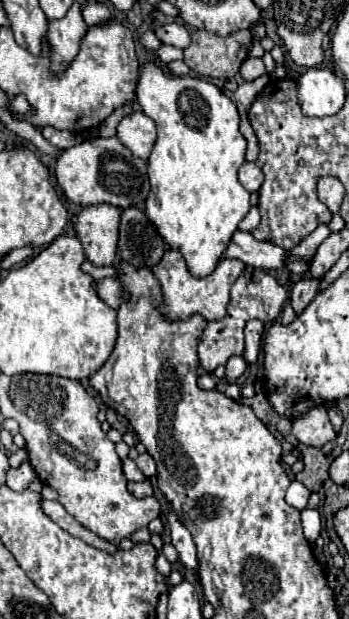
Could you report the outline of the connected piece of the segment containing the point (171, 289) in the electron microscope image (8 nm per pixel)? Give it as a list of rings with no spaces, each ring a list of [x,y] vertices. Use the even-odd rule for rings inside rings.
[[[167,249],[165,255],[161,257],[161,261],[157,263],[157,267],[153,267],[155,277],[161,283],[161,291],[163,291],[163,303],[159,307],[161,315],[173,323],[173,321],[181,321],[181,319],[189,319],[191,315],[201,315],[205,321],[217,321],[225,317],[225,307],[229,301],[229,289],[235,283],[235,279],[239,277],[239,273],[245,269],[245,263],[241,263],[239,259],[221,259],[219,265],[215,267],[215,271],[203,279],[195,279],[187,267],[185,261],[181,257],[179,251]]]

